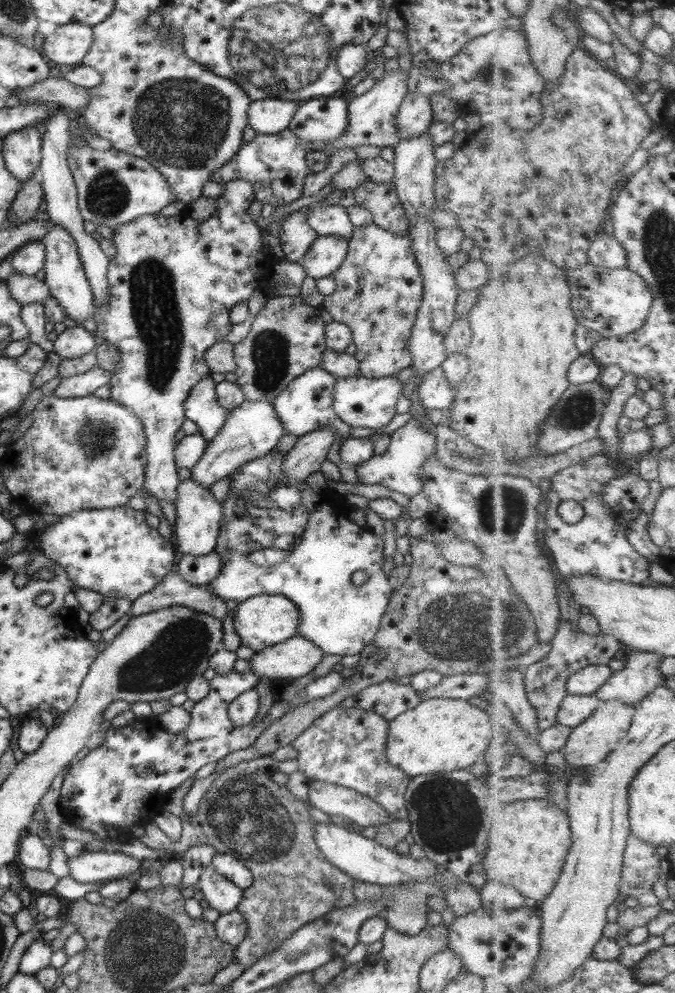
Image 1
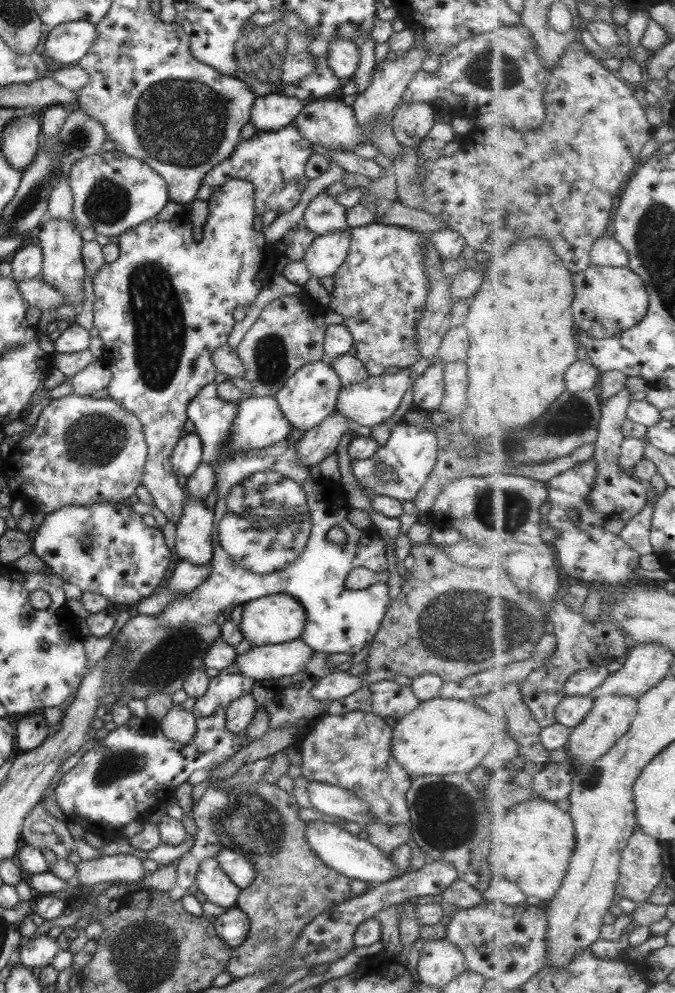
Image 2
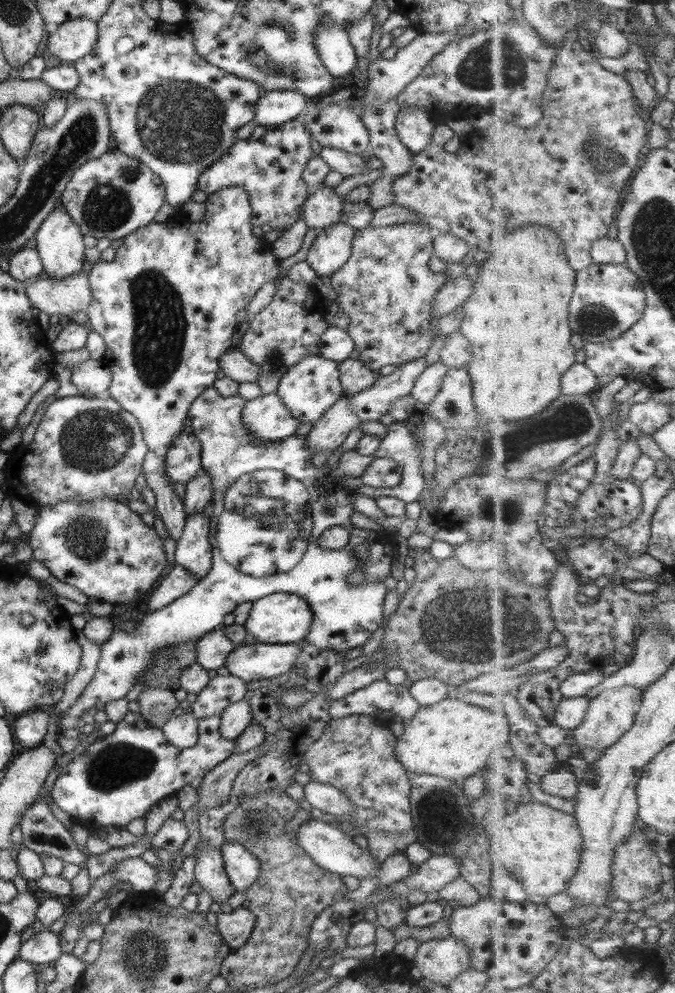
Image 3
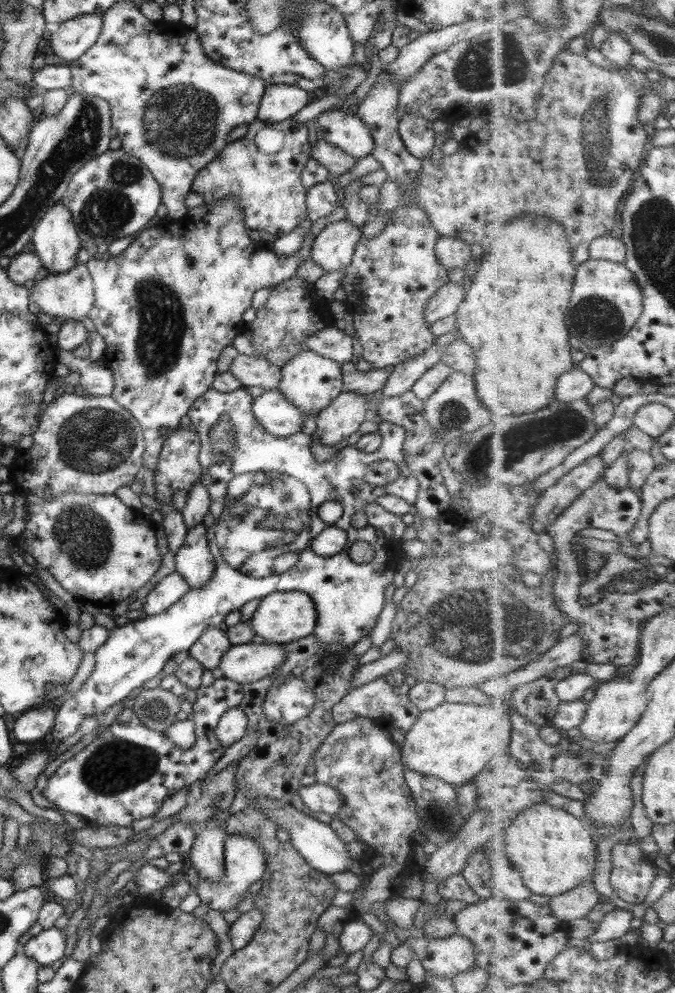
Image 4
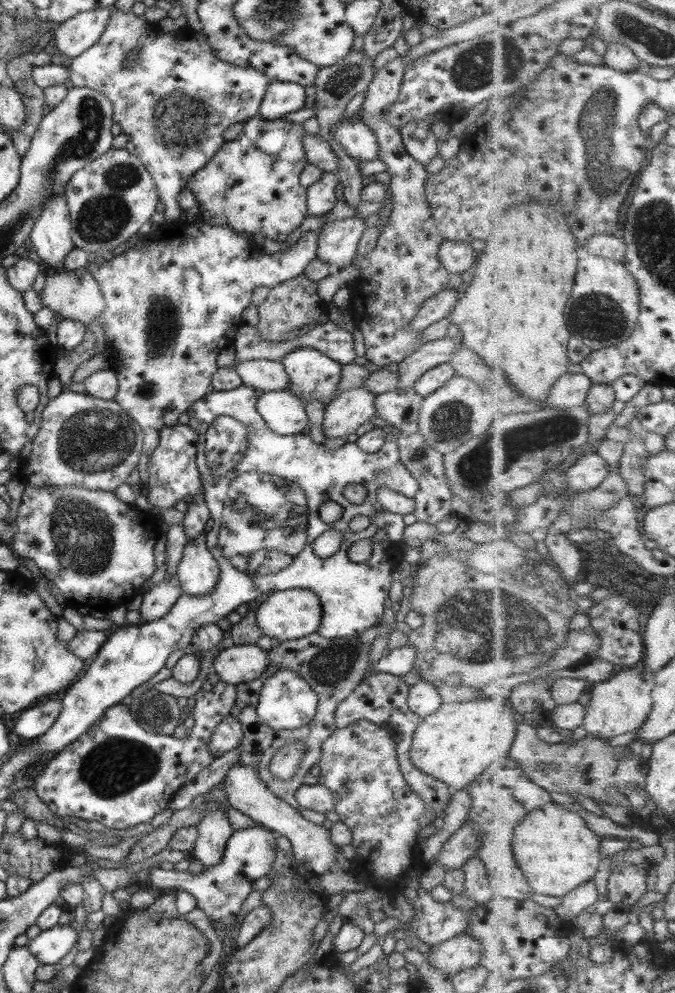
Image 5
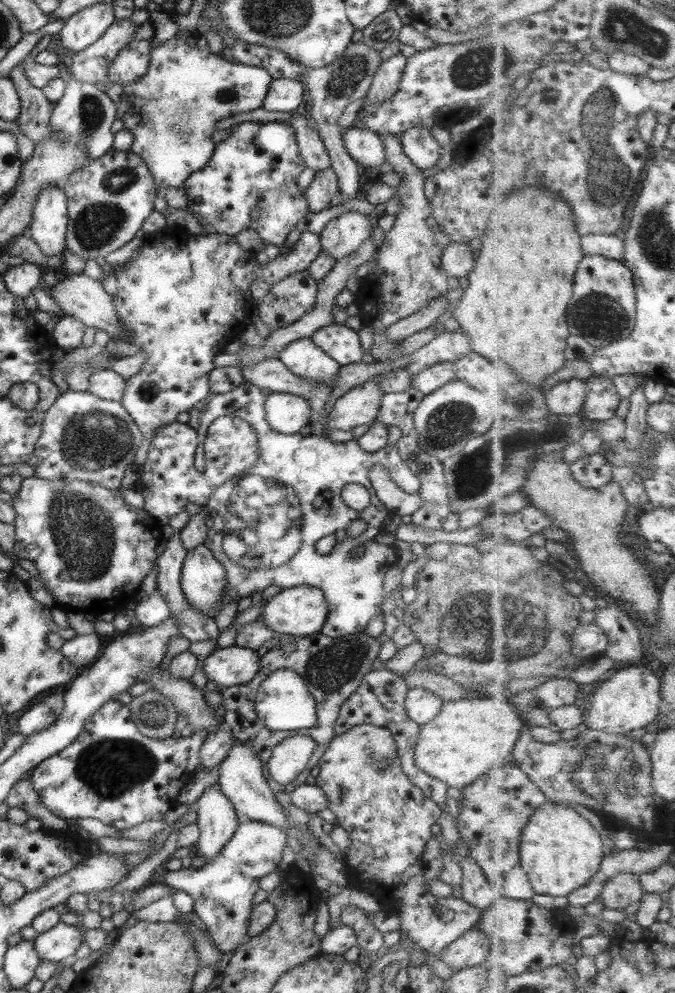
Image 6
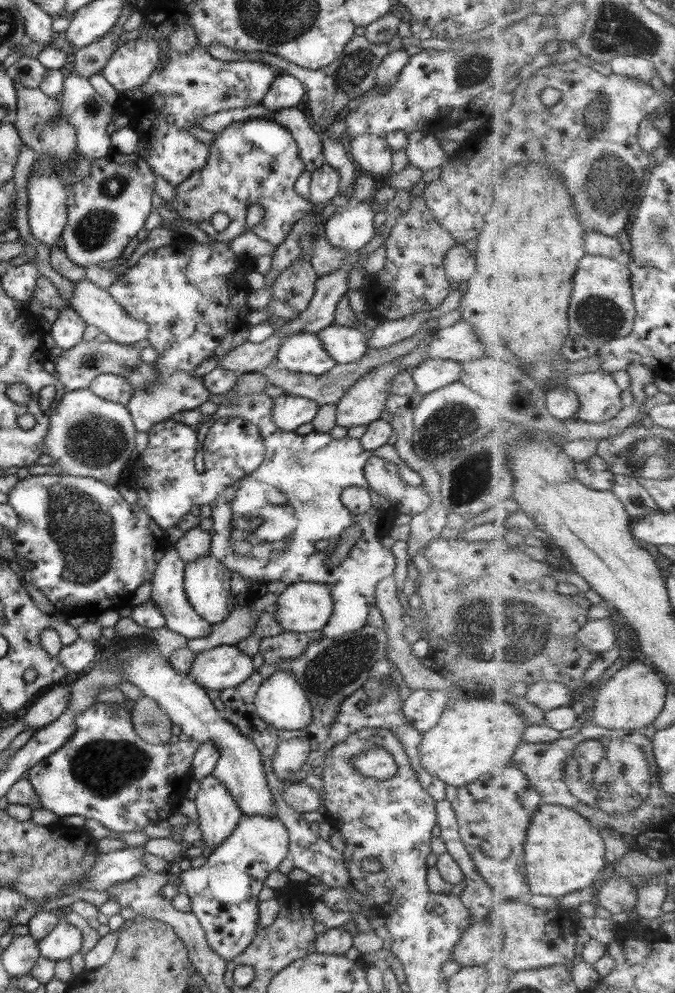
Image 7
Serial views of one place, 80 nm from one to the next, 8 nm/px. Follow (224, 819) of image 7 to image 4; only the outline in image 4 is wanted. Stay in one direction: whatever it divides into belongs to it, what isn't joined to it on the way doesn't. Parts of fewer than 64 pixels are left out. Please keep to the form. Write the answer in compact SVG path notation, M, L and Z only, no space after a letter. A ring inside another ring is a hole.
M209 822L207 826L201 827L201 832L195 836L193 844L190 846L187 854L185 855L186 865L191 866L197 870L197 874L201 879L217 882L224 873L224 841L226 840L225 830L213 822Z

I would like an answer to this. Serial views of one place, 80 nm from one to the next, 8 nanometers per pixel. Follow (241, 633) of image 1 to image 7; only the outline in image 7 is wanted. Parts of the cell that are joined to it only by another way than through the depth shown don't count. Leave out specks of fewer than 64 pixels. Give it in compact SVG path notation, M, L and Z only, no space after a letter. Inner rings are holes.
M296 582L277 595L270 611L283 631L321 630L332 613L331 593L323 583Z

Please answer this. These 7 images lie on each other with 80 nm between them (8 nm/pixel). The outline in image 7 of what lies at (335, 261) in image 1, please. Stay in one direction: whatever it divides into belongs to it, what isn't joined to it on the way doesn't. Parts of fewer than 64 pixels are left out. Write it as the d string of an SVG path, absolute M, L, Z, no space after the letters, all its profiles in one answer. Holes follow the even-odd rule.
M356 203L338 209L323 225L325 242L333 248L358 252L373 239L375 228L373 217L376 206L373 203Z

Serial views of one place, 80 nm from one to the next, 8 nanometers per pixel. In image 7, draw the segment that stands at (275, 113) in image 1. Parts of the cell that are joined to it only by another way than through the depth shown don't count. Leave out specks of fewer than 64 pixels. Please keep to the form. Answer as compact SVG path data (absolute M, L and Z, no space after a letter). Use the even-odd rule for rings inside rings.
M281 73L270 84L260 105L272 111L278 108L295 107L303 96L305 90L303 88L303 83L299 82L299 79L289 76L287 73Z

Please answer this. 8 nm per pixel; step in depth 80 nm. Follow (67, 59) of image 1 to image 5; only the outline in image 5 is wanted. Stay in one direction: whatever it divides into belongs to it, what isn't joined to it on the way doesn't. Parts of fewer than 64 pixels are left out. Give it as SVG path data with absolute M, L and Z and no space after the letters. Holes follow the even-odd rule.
M107 7L79 12L59 23L53 31L57 50L71 59L79 56L99 40L112 10L112 7Z

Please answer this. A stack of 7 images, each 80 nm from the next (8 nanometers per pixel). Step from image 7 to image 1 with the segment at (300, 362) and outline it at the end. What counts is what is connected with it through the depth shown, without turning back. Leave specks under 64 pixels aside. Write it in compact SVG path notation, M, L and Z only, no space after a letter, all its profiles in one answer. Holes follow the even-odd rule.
M319 364L292 378L291 382L288 382L287 386L275 395L271 404L274 406L277 418L283 425L286 434L300 437L313 429L328 426L336 430L340 443L343 443L350 436L350 426L337 418L332 407L332 392L335 381L335 375L328 373Z

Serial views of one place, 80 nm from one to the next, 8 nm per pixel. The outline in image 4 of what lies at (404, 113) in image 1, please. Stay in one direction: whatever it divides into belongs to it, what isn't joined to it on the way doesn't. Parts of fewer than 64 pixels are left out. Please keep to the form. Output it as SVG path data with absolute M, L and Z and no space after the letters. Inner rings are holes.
M404 114L398 119L398 135L407 152L418 158L428 158L433 148L436 133L431 129L432 121L415 114Z

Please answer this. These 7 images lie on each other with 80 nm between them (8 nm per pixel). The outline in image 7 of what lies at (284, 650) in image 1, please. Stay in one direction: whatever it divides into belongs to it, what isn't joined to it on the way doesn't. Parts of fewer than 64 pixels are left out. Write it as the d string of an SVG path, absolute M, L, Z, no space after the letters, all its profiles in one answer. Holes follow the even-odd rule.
M214 646L194 654L187 674L195 685L221 691L242 684L253 672L251 657L236 646Z

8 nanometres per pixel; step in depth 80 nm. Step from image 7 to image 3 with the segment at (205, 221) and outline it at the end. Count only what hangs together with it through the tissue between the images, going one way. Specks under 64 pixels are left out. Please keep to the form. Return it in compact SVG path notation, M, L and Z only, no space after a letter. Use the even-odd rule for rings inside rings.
M301 116L281 123L277 130L281 132L281 140L277 142L277 146L265 146L261 140L235 139L217 160L201 172L196 182L196 189L209 195L221 192L223 188L228 186L242 186L251 206L251 225L268 224L271 229L275 229L277 226L287 229L291 224L294 224L301 217L302 207L306 195L309 193L301 178L301 173L305 163L313 154L309 145L310 134L301 120Z

